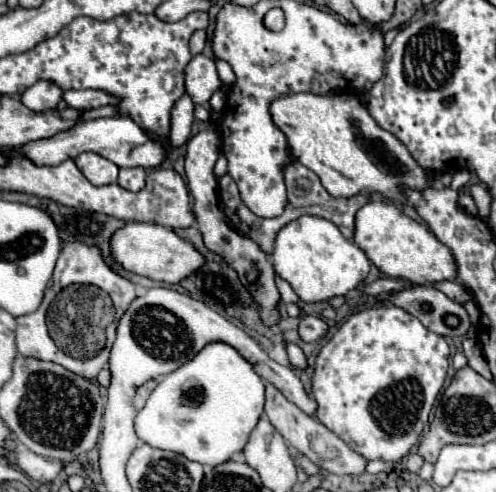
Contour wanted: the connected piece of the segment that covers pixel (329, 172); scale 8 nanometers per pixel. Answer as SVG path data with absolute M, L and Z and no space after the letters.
M290 94L270 104L276 126L286 134L290 154L310 168L334 198L350 198L362 192L378 194L384 200L406 204L406 190L430 188L434 176L426 172L408 148L370 116L360 98L338 94Z

